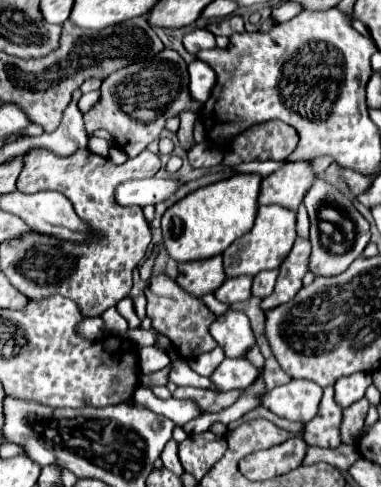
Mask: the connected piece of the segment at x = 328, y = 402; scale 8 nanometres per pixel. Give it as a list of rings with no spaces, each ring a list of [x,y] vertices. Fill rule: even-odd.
[[[334,387],[324,389],[319,405],[319,414],[309,421],[305,427],[304,440],[309,446],[322,448],[338,447],[340,445],[340,421],[342,407],[334,401]]]

